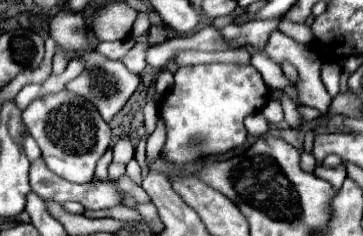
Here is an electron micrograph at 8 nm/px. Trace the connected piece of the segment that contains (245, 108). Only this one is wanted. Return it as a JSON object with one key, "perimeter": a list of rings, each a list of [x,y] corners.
{"perimeter":[[[202,64],[178,68],[174,86],[160,100],[158,114],[166,126],[166,144],[160,156],[176,166],[186,166],[194,160],[226,154],[246,142],[248,132],[244,118],[256,114],[268,104],[268,88],[260,72],[250,64]]]}

